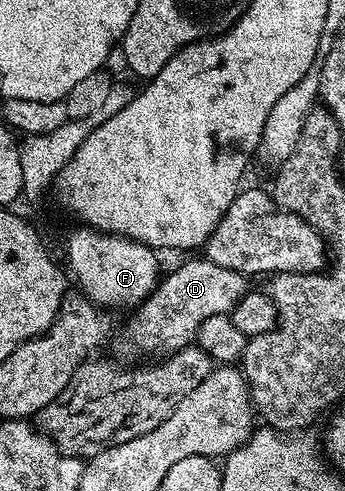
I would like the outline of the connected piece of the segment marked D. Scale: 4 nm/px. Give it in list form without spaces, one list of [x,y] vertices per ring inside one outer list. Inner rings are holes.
[[[205,257],[191,259],[160,278],[155,290],[131,313],[123,339],[135,351],[156,351],[156,356],[166,357],[188,346],[198,336],[205,317],[228,314],[248,290],[247,283],[245,276],[233,269],[213,265]]]

